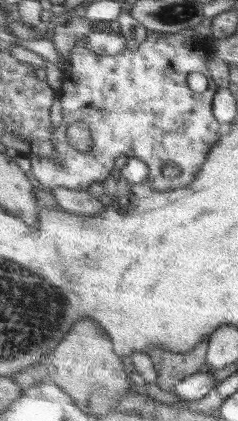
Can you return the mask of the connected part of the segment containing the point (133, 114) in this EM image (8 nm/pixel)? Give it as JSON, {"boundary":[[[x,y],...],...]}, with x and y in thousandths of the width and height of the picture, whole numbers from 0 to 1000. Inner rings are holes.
{"boundary":[[[773,69],[739,81],[689,81],[622,71],[605,100],[580,102],[571,121],[521,119],[487,133],[408,131],[357,116],[353,102],[324,100],[298,121],[298,150],[261,171],[269,204],[244,223],[261,252],[261,287],[223,311],[214,340],[235,359],[235,380],[202,373],[126,371],[134,416],[172,435],[172,444],[223,451],[231,444],[370,451],[403,430],[437,430],[462,416],[479,382],[496,368],[538,368],[538,375],[580,373],[626,397],[622,430],[647,451],[697,454],[773,444],[832,413],[845,392],[878,366],[895,342],[929,328],[920,287],[899,278],[895,235],[920,211],[899,197],[866,157],[874,121],[866,97],[845,95],[807,69]],[[807,171],[836,171],[874,185],[874,211],[857,219],[815,219],[794,211],[786,183]],[[303,292],[370,295],[391,323],[378,359],[349,363],[286,342],[277,311]],[[739,392],[765,406],[748,418],[706,423],[681,413],[681,397]]]}

